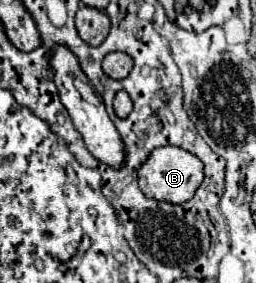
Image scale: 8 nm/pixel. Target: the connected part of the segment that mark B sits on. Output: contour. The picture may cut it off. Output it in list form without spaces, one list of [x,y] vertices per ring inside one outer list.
[[[173,145],[153,149],[147,161],[139,167],[139,187],[143,195],[157,201],[173,203],[173,205],[189,201],[195,195],[201,181],[203,181],[203,163],[195,155]]]

